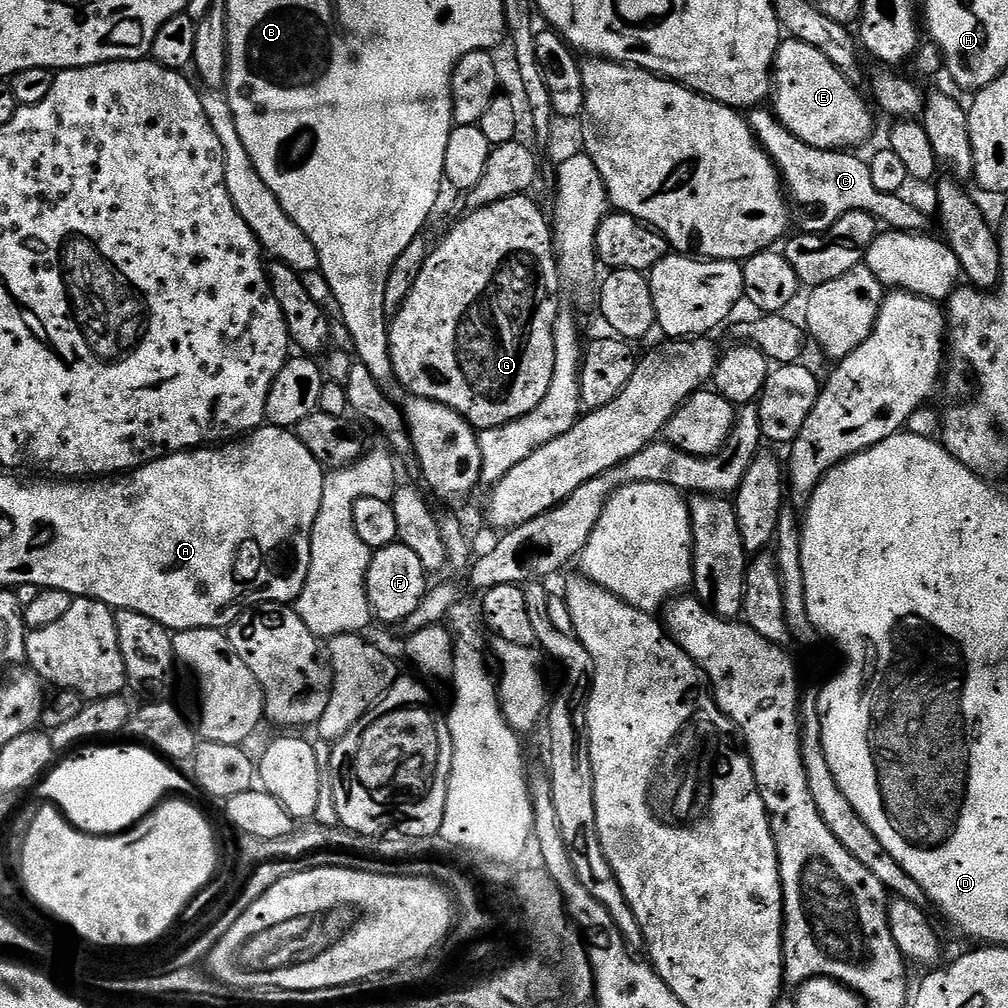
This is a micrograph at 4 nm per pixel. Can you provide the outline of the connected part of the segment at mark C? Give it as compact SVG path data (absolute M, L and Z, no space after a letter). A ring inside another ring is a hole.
M757 106L747 113L746 119L758 143L776 163L780 179L793 205L801 204L813 212L811 231L825 232L842 214L869 212L881 225L898 232L920 232L924 216L916 204L903 200L903 195L883 193L874 186L870 164L862 161L852 150L815 148L802 138L790 134L786 126L767 107Z

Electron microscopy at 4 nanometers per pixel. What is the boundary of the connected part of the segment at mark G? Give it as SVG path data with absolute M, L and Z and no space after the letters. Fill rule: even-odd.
M525 194L523 196L511 196L510 198L502 198L502 202L494 202L487 204L485 208L477 208L469 211L468 217L465 220L460 220L444 237L440 240L440 245L433 247L425 258L425 264L422 266L421 273L418 274L417 281L414 282L413 289L410 290L409 296L402 302L401 309L398 310L396 316L391 317L388 325L388 333L390 334L390 358L392 359L392 371L395 379L400 380L400 384L404 388L409 388L413 397L421 400L433 400L439 404L445 404L447 408L452 408L458 415L464 416L468 423L477 430L485 428L497 428L503 424L508 424L511 420L522 418L526 414L530 414L530 410L534 410L534 406L538 406L538 402L542 402L542 398L546 398L546 390L550 390L550 378L554 378L554 322L560 317L562 305L560 305L560 288L562 289L562 281L560 279L560 268L556 265L556 254L552 242L552 226L546 212L543 212L538 205L532 201L531 195Z

